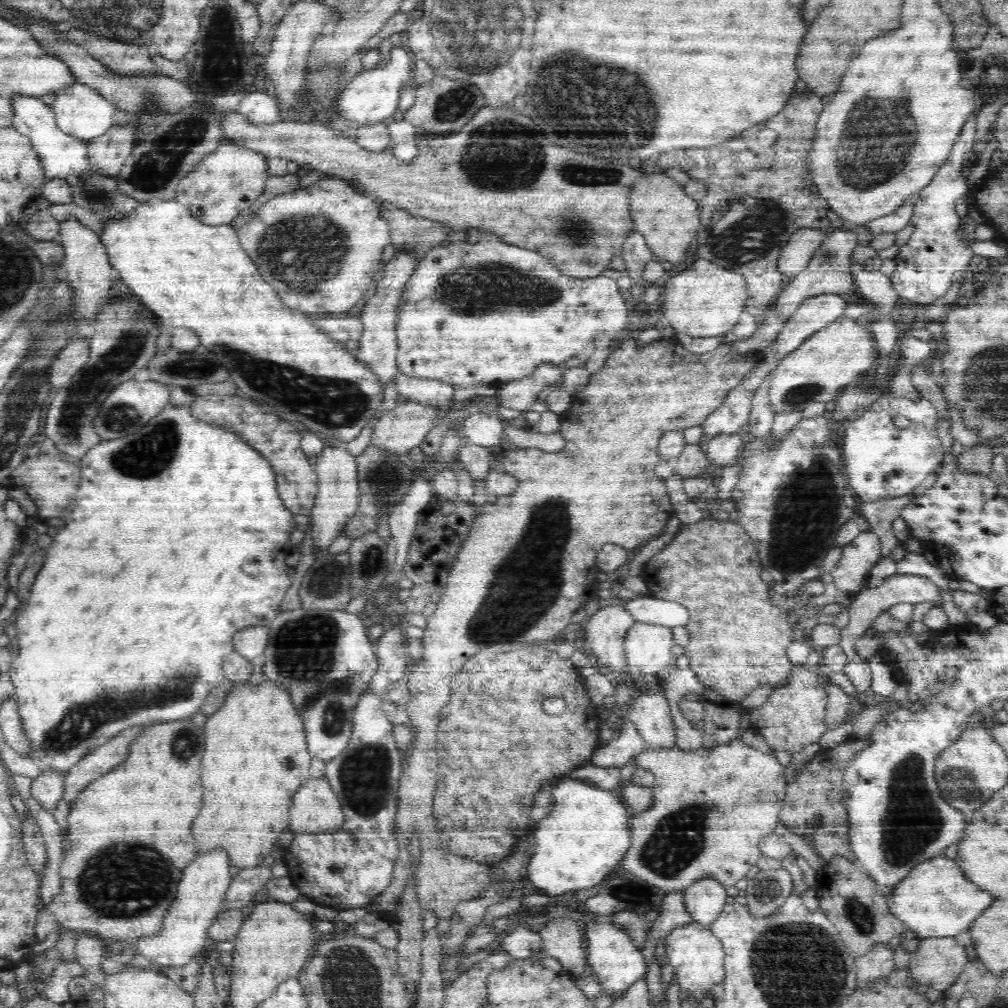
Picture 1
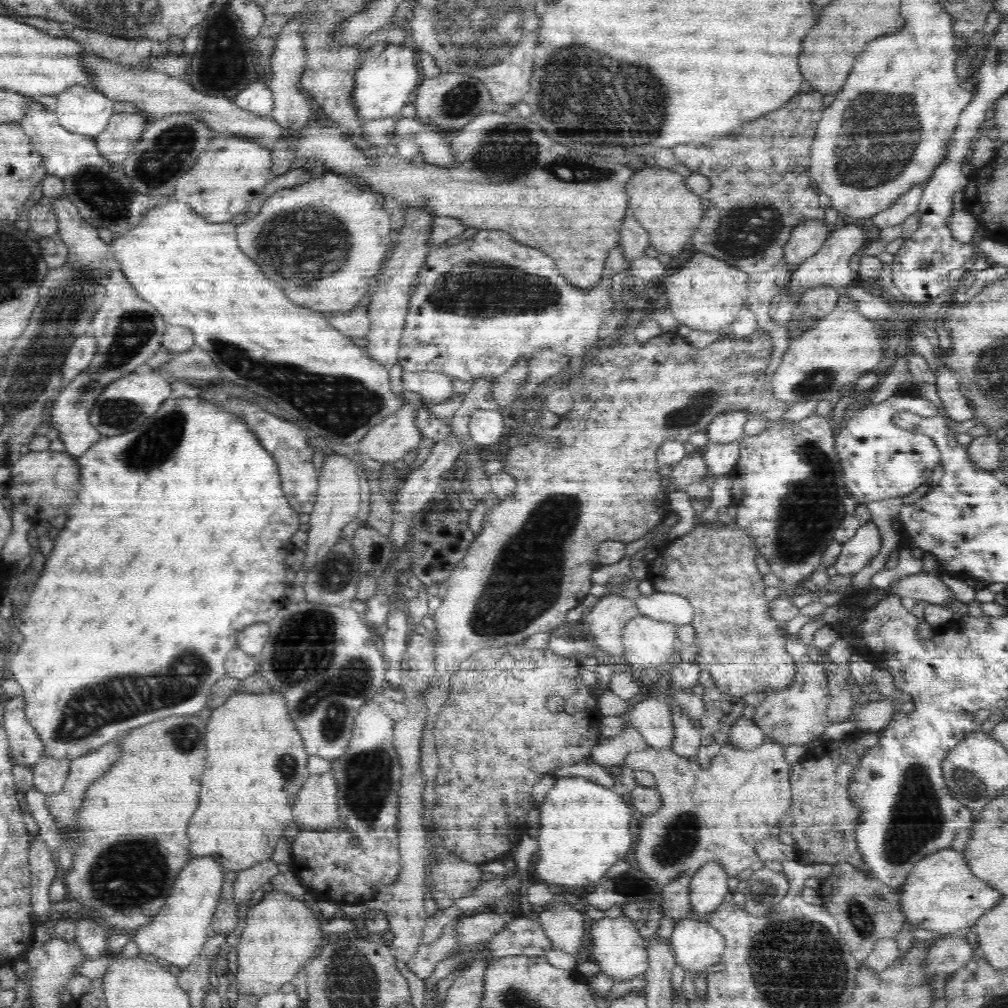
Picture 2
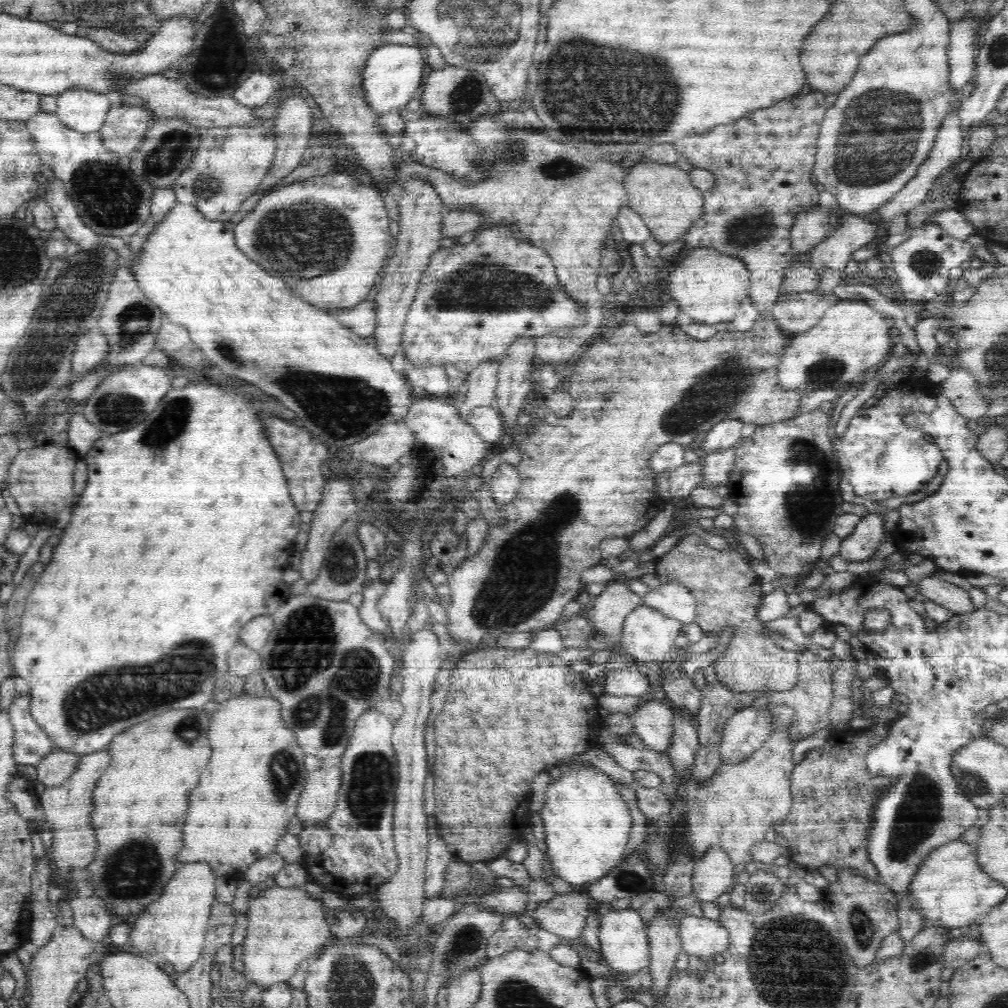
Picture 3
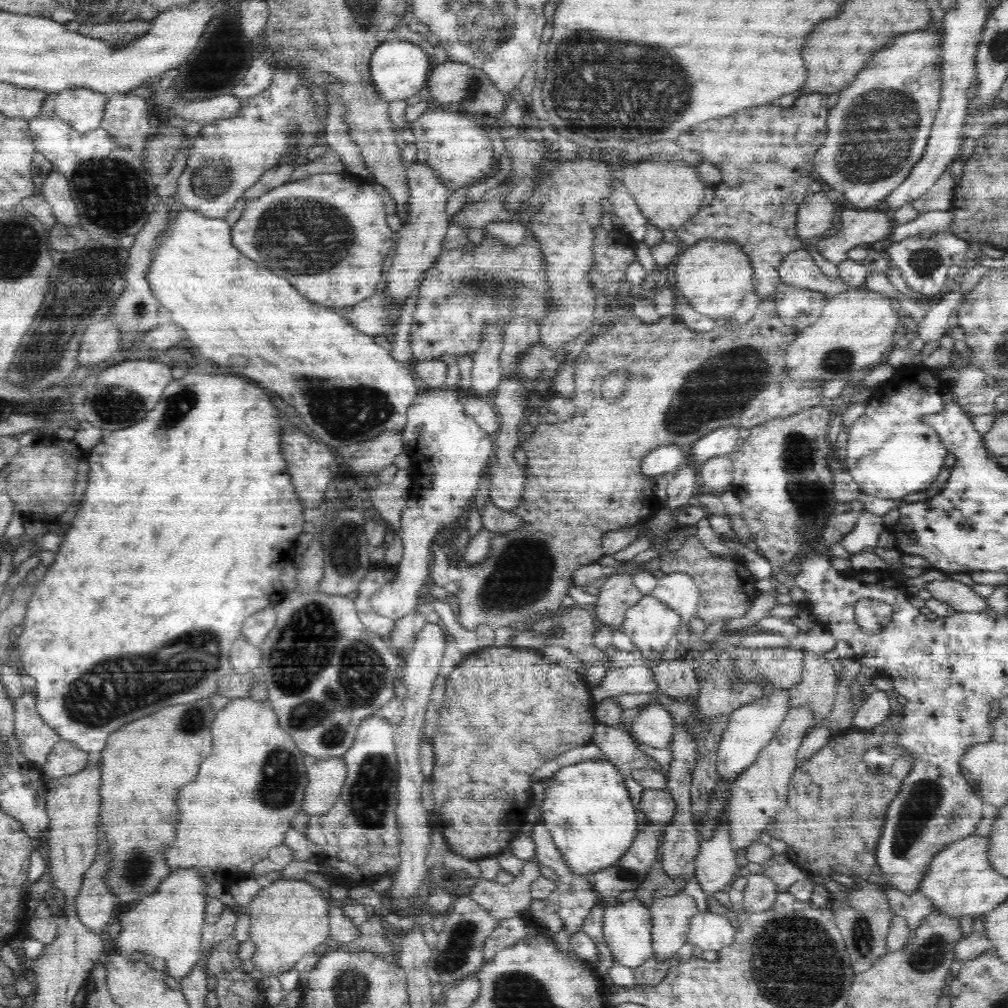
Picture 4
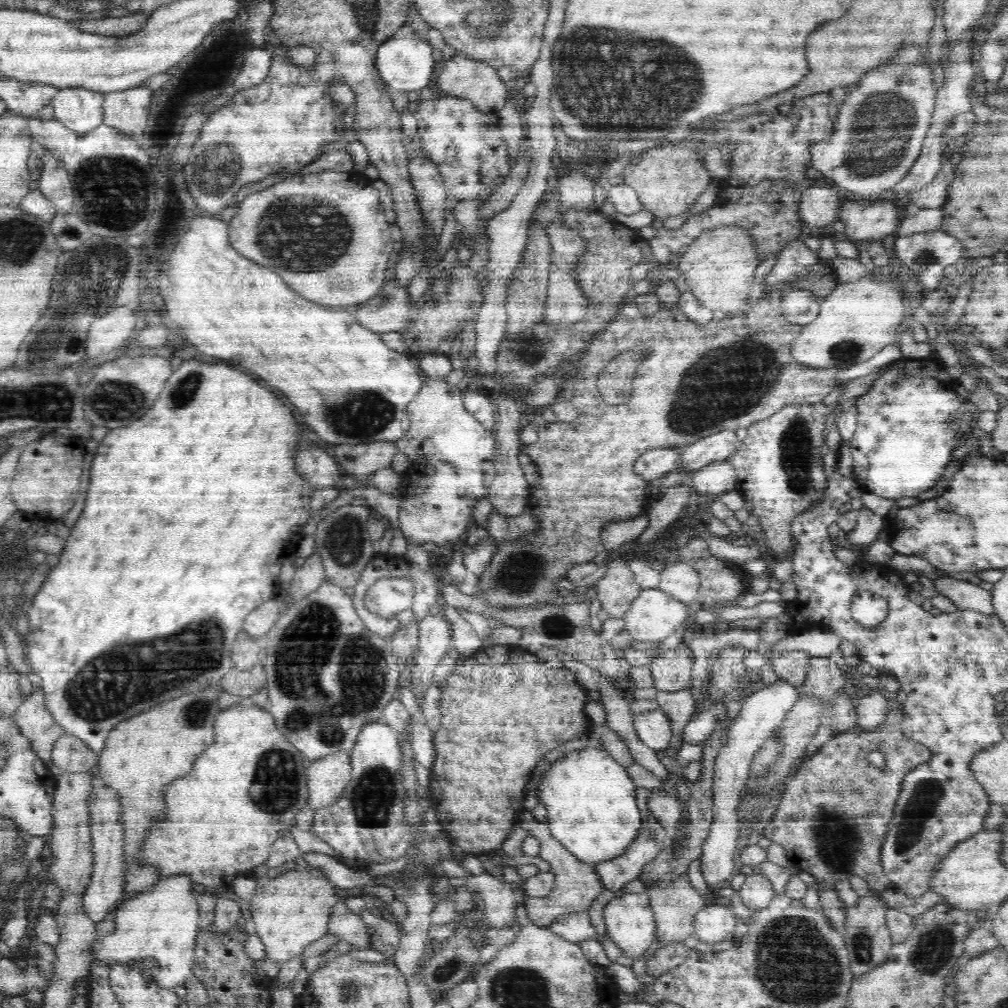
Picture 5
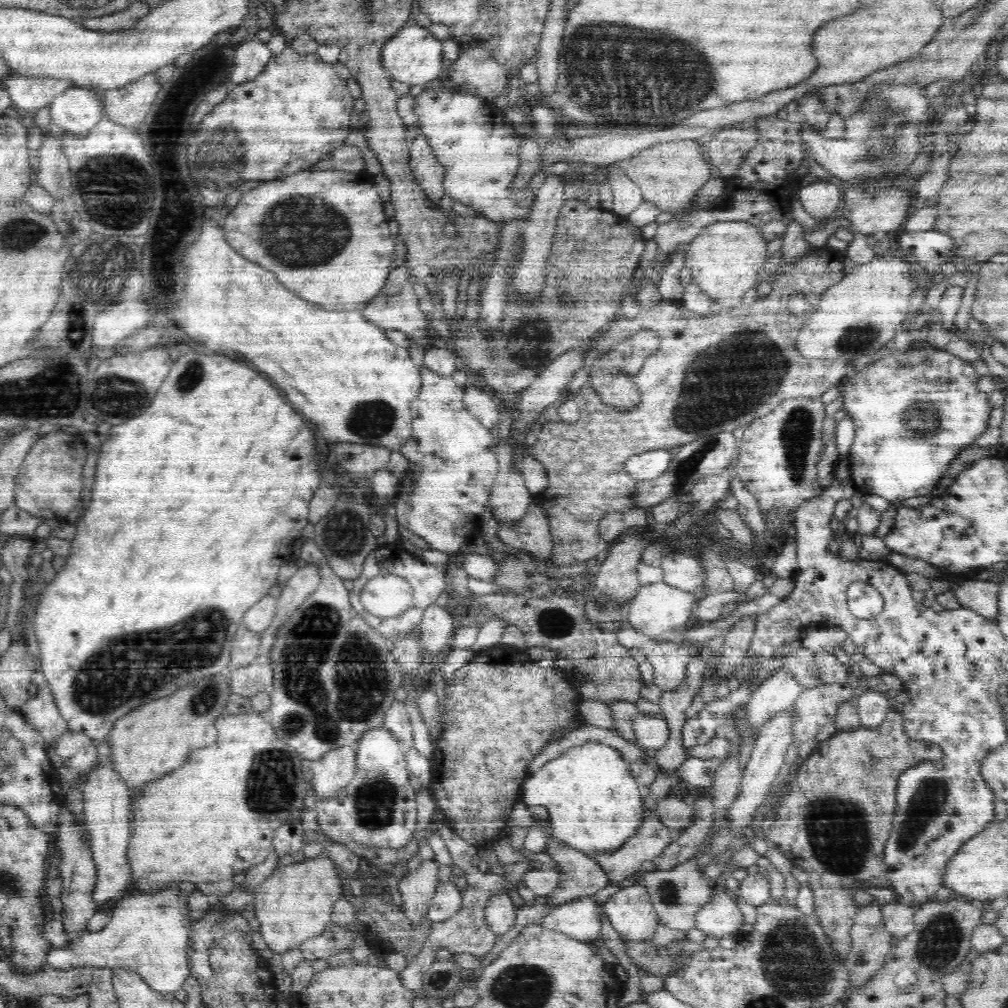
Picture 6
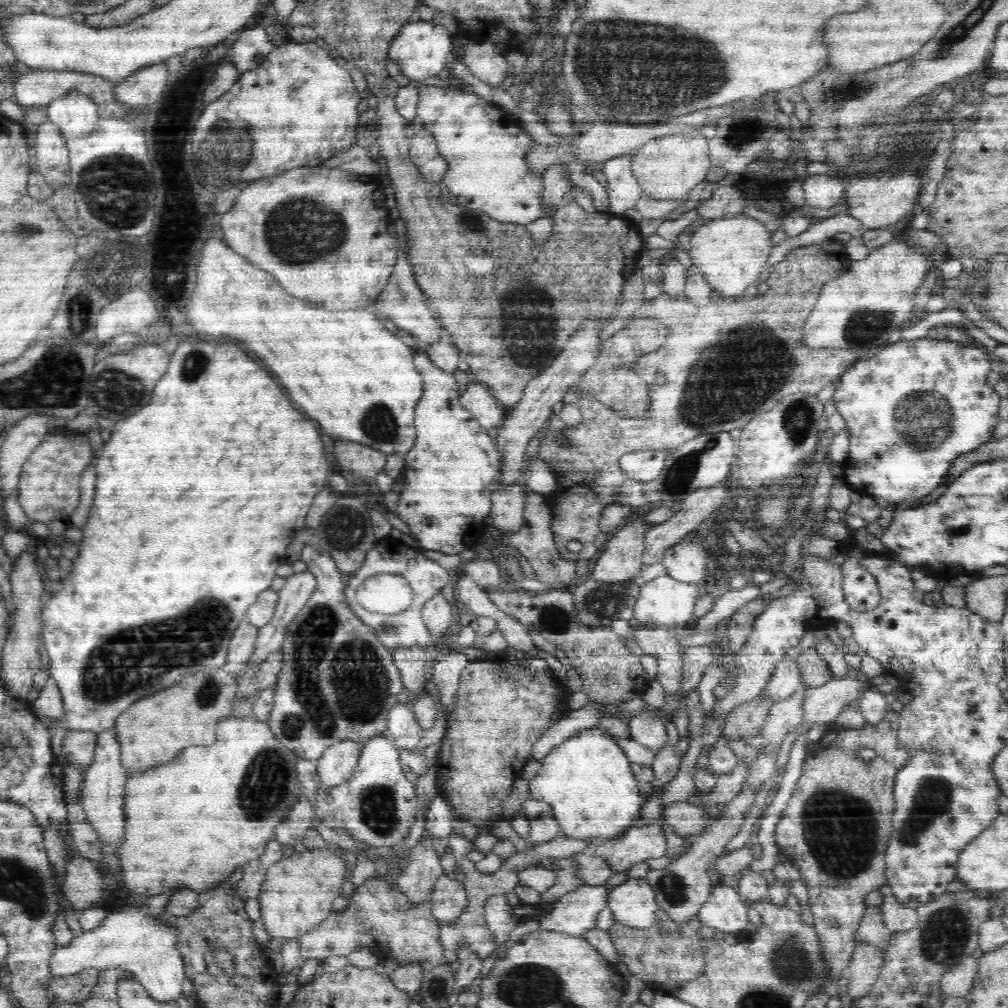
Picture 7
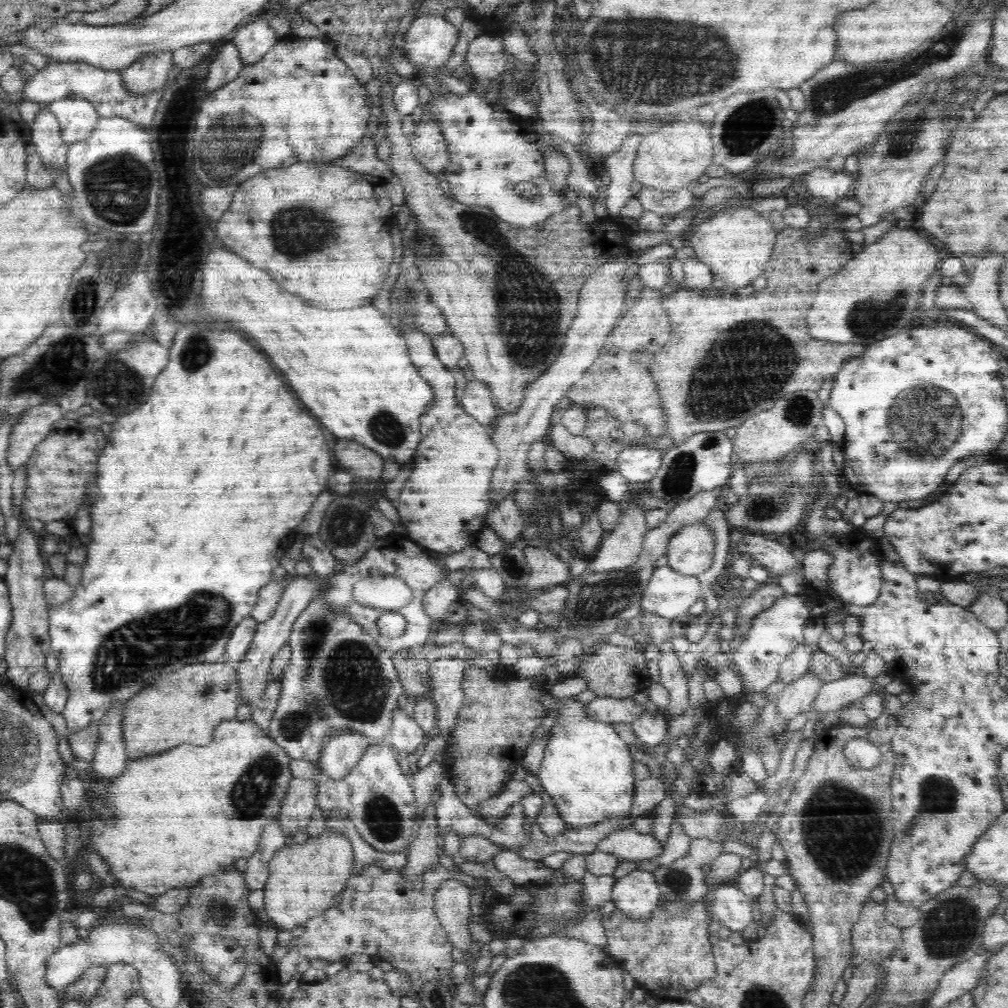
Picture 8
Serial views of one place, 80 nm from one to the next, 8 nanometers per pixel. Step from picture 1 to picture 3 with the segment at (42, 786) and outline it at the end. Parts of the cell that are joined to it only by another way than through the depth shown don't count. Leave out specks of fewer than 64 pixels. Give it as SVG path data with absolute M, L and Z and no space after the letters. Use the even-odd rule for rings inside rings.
M54 749L48 753L36 766L36 780L45 788L48 786L60 786L77 769L80 754L72 754L65 750Z

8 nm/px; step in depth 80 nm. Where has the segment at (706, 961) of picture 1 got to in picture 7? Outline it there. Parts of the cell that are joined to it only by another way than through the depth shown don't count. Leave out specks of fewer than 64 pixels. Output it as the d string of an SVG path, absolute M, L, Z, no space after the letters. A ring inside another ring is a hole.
M723 881L712 888L708 902L702 904L696 917L703 926L737 934L750 927L746 905L736 885Z

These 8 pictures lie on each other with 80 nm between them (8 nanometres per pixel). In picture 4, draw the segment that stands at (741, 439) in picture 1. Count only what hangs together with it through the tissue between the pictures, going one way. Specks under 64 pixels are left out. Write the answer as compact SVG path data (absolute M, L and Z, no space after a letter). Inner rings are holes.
M730 455L715 456L698 466L698 486L716 494L730 489L734 472Z

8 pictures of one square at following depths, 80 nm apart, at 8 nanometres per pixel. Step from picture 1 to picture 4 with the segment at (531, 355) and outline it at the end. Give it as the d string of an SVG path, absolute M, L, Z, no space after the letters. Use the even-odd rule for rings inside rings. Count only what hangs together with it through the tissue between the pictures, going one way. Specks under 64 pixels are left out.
M486 232L486 239L478 246L467 245L462 250L443 252L427 270L426 276L419 286L416 310L412 316L410 328L410 348L417 362L438 360L442 356L464 356L476 354L482 342L482 334L488 330L490 322L498 322L499 331L503 333L504 326L516 316L529 316L542 323L549 309L548 303L548 267L545 256L533 242L514 246L512 250L505 248L495 236Z

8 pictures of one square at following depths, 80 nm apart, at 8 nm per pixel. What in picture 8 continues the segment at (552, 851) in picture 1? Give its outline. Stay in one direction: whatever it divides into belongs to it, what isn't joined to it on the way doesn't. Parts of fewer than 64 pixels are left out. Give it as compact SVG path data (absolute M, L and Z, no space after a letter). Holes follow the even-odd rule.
M547 691L542 696L542 705L546 709L546 715L552 712L552 709L557 710L559 719L549 733L551 739L546 742L546 754L535 776L540 781L542 792L546 792L554 800L558 814L568 828L580 830L606 820L630 818L637 782L633 775L635 760L631 757L628 744L618 736L612 724L590 721L590 716L585 713L587 704L575 701L575 696L558 700Z

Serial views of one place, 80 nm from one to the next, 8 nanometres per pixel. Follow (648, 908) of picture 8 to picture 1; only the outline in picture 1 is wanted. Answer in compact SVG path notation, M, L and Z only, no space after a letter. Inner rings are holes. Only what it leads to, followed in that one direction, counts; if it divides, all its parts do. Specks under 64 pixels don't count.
M588 917L583 927L588 940L586 949L588 972L595 976L601 988L600 992L614 994L616 998L621 997L634 982L644 977L648 970L641 948L634 946L627 935L627 930L622 930L617 924L596 923L592 917Z

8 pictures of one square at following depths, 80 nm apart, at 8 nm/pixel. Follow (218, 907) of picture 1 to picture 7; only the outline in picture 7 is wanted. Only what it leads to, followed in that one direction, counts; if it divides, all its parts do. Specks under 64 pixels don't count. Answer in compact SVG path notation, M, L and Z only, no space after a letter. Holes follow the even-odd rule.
M124 906L122 910L107 915L98 928L91 931L84 931L80 936L73 937L67 945L59 945L54 949L50 958L50 970L52 977L67 977L79 973L85 968L97 968L100 971L108 968L124 968L133 973L133 976L140 981L140 984L150 997L160 1002L176 1000L183 993L183 982L186 978L184 969L184 957L178 948L178 936L176 929L168 926L168 923L160 921L151 913L144 912L140 906Z

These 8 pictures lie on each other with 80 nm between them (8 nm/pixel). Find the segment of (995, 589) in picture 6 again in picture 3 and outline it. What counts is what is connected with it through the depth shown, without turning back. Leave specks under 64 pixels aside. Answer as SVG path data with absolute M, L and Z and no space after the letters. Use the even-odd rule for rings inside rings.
M937 573L920 578L917 582L917 594L924 595L928 600L936 602L956 614L970 613L976 610L966 591L942 580Z

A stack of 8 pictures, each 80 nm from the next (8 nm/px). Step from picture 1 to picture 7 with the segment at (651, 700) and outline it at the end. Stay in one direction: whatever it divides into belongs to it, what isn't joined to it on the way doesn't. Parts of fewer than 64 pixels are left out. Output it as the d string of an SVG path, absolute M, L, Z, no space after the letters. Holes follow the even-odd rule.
M639 711L629 721L632 740L651 748L661 749L667 742L666 724L661 718L661 712Z

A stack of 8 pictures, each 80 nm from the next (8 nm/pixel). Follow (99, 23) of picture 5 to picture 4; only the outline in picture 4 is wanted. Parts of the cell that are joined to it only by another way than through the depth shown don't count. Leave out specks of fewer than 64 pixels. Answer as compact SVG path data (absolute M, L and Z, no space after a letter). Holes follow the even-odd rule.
M130 20L112 22L112 24L92 24L92 26L79 26L78 30L80 34L90 38L99 38L110 46L127 46L132 40L142 38L150 30L150 22Z

